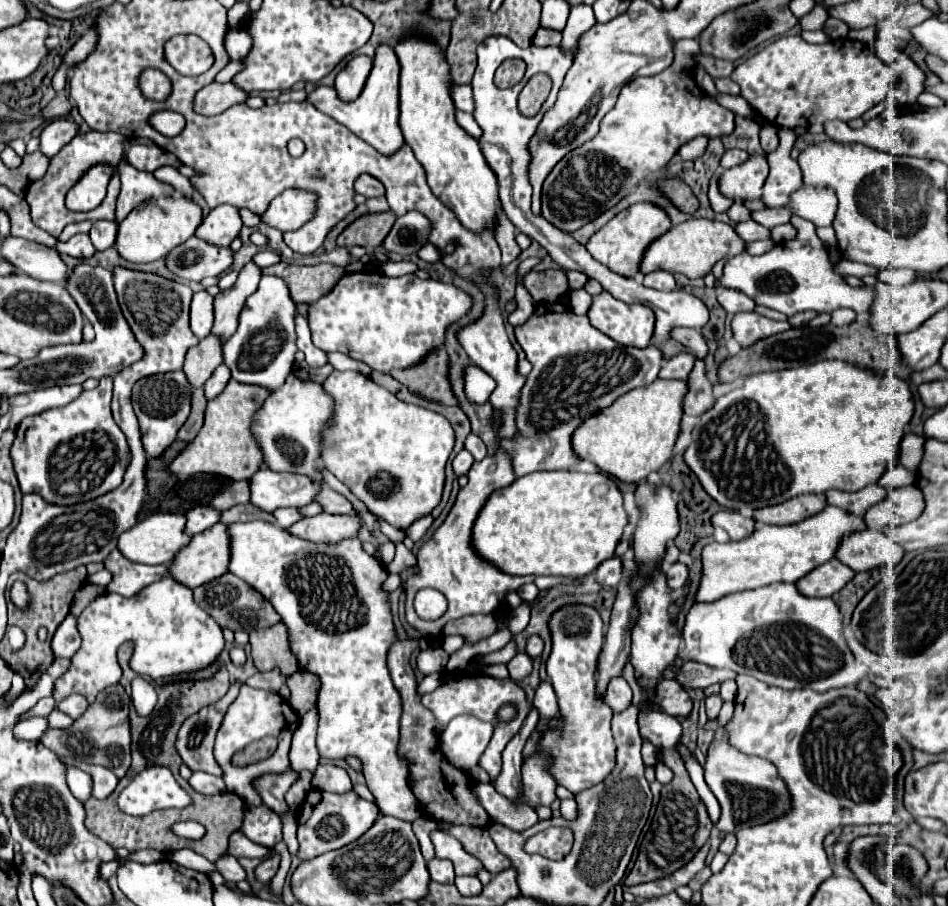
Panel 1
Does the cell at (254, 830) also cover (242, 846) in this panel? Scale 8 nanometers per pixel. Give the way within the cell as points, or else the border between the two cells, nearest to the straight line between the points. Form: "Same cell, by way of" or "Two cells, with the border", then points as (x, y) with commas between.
Two cells, with the border (241, 830), (250, 841), (268, 848), (271, 852)

